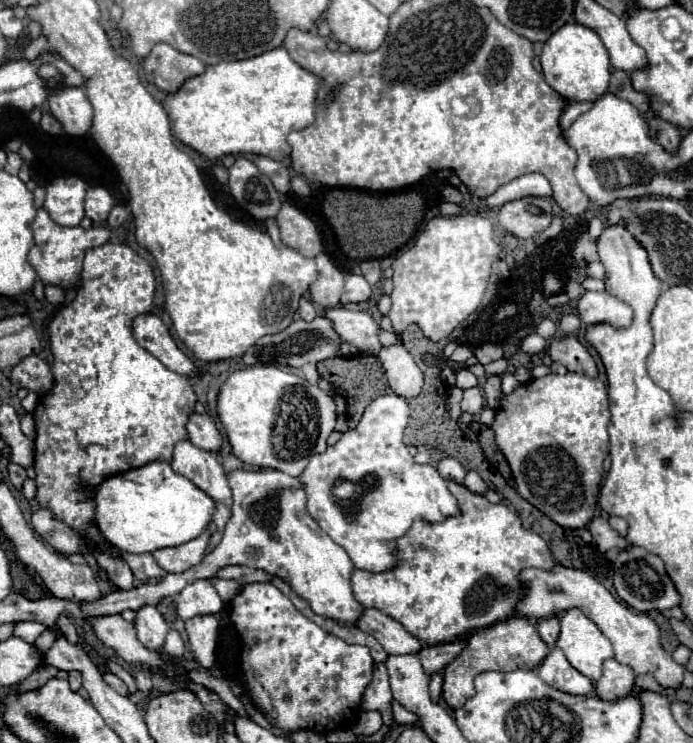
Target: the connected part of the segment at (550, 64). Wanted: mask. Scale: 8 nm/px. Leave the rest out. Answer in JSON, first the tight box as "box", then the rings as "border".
{"box":[540,23,612,101],"border":[[[566,23],[560,27],[560,31],[544,43],[540,63],[546,83],[568,101],[596,101],[608,89],[612,65],[608,61],[606,47],[592,29],[580,23]]]}

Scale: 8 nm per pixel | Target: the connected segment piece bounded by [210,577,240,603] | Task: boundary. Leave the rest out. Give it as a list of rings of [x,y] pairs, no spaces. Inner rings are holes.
[[[212,577],[210,579],[216,587],[216,591],[220,593],[220,597],[224,599],[224,603],[228,603],[238,591],[240,591],[240,583],[238,581],[230,581],[230,579],[218,579],[218,577]]]

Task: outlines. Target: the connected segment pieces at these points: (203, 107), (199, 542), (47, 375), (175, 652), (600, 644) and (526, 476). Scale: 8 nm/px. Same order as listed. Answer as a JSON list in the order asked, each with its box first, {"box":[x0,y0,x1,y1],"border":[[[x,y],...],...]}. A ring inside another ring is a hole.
[{"box":[162,47,320,161],"border":[[[276,47],[276,51],[266,51],[256,59],[222,61],[218,65],[208,65],[202,75],[186,79],[176,93],[168,93],[162,99],[162,105],[170,117],[172,135],[210,161],[220,159],[222,155],[264,155],[280,161],[290,155],[286,141],[288,133],[312,125],[318,87],[320,77],[304,71],[298,63],[294,63],[284,47]]]},{"box":[152,527,212,573],"border":[[[208,527],[202,535],[196,539],[176,545],[176,547],[166,547],[166,549],[156,549],[152,555],[156,563],[166,571],[166,573],[182,573],[188,567],[194,567],[204,559],[204,549],[208,545],[212,529]]]},{"box":[10,355,54,395],"border":[[[38,355],[24,357],[18,365],[14,365],[10,369],[10,381],[16,387],[24,387],[38,395],[44,395],[54,383],[48,363],[44,359],[40,359]]]},{"box":[164,629,184,657],"border":[[[170,629],[168,631],[168,637],[166,637],[166,643],[164,643],[164,651],[172,657],[182,657],[184,653],[184,641],[180,637],[180,633],[176,629]]]},{"box":[556,609,614,681],"border":[[[580,609],[564,613],[556,645],[564,651],[568,663],[592,681],[600,679],[602,663],[614,657],[612,643]]]},{"box":[484,373,608,529],"border":[[[566,373],[566,375],[546,375],[518,385],[510,395],[502,395],[502,377],[490,375],[484,383],[486,407],[494,411],[492,431],[496,435],[496,445],[504,453],[514,481],[516,491],[556,521],[568,529],[582,529],[590,523],[596,511],[600,481],[602,481],[602,461],[608,455],[608,395],[600,379],[590,379],[586,375]]]}]

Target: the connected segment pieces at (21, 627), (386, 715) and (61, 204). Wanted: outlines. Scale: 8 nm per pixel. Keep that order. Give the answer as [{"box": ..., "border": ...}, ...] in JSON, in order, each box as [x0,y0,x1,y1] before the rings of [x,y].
[{"box":[14,621,52,643],"border":[[[20,621],[14,625],[14,637],[24,639],[26,643],[34,643],[46,629],[52,627],[46,627],[44,623],[36,623],[36,621]]]},{"box":[361,663,394,727],"border":[[[376,663],[374,679],[366,687],[361,709],[363,711],[377,710],[380,712],[385,725],[388,727],[394,725],[394,717],[392,717],[392,689],[390,689],[390,679],[388,679],[388,671],[386,671],[384,663]]]},{"box":[44,177,86,225],"border":[[[60,177],[45,187],[44,209],[60,225],[80,225],[84,217],[86,183],[80,177]]]}]

